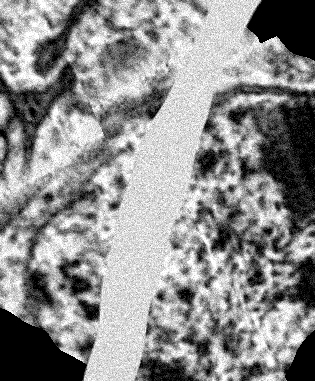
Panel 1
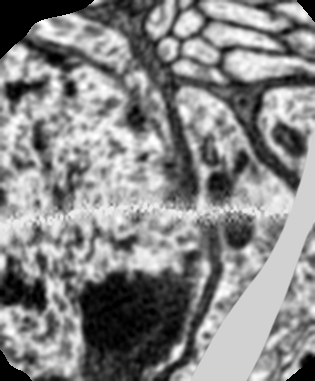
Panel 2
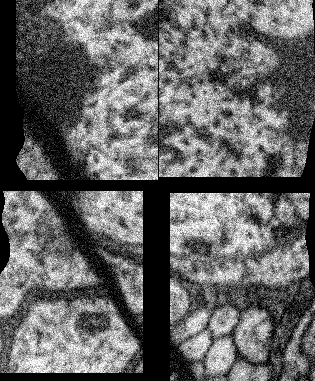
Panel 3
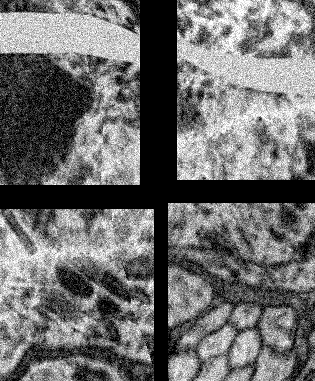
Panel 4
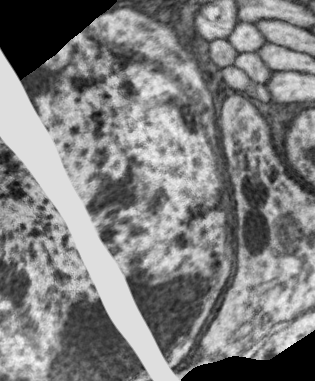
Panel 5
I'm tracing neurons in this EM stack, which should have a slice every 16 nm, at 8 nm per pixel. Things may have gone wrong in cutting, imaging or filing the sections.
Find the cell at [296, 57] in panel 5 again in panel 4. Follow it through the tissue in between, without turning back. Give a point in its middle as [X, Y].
[218, 370]

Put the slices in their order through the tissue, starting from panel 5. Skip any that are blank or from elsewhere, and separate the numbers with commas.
5, 3, 2, 4, 1

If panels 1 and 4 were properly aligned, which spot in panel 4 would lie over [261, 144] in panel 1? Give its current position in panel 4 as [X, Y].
[50, 173]

